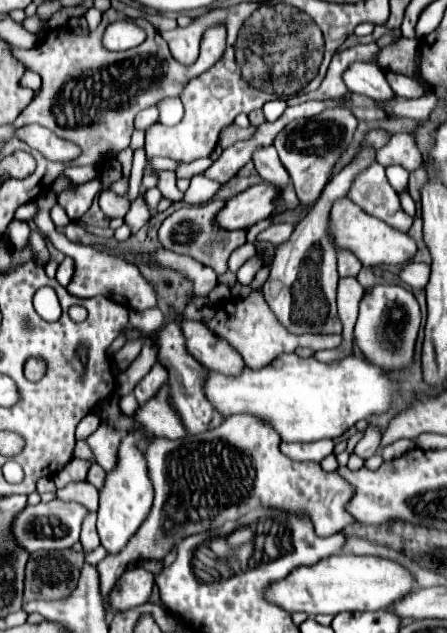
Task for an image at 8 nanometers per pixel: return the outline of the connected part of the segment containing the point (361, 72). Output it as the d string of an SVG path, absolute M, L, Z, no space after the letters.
M354 63L344 73L344 83L352 93L370 97L374 101L392 101L396 95L390 89L384 71L372 63Z

